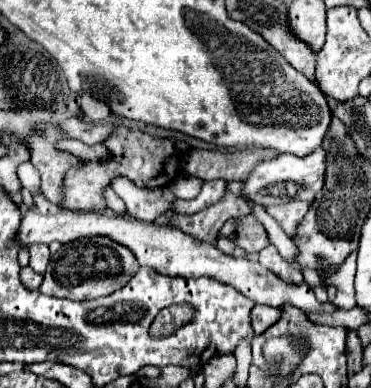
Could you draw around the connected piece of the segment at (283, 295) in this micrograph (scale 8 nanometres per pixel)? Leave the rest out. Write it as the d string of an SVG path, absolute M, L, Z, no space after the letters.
M28 212L22 218L20 230L18 230L18 240L24 246L36 244L36 242L60 242L68 244L74 242L82 236L106 236L126 248L130 248L140 262L140 266L150 266L156 268L158 272L166 276L186 276L186 278L200 278L200 276L210 276L216 278L224 284L234 286L238 292L242 292L246 298L254 300L256 304L266 304L266 306L282 306L284 302L290 302L302 310L308 312L334 312L336 308L326 302L320 304L312 292L312 288L302 282L302 284L286 284L280 276L274 272L268 272L268 268L262 268L256 260L248 258L234 258L226 256L224 252L218 250L216 244L208 244L202 240L194 240L194 236L186 236L178 228L168 228L168 226L156 226L156 224L146 224L140 220L126 220L126 218L114 218L114 216L102 216L102 214L74 214L74 212L58 212L52 216L42 216L40 212Z

